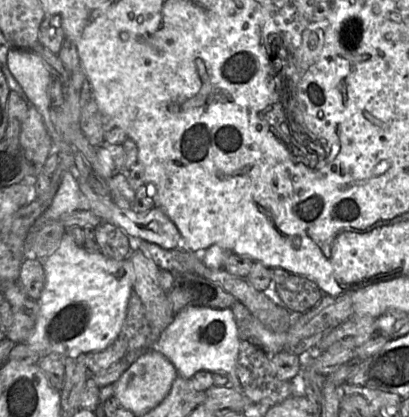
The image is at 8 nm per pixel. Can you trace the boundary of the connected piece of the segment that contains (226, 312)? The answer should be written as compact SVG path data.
M192 306L192 307L187 307L181 310L180 312L174 314L172 321L167 326L167 329L163 332L160 339L156 342L156 348L151 348L151 349L157 349L160 353L162 353L175 366L179 375L188 379L192 379L192 377L199 371L207 370L214 373L219 370L223 370L227 372L231 372L232 370L234 370L238 358L240 343L241 343L241 333L231 308L211 308L211 307Z

